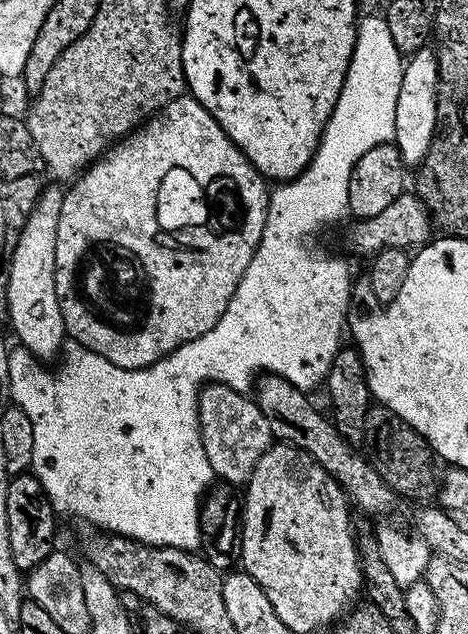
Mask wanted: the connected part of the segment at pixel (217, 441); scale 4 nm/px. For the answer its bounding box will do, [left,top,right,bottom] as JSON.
[199,384,273,486]

